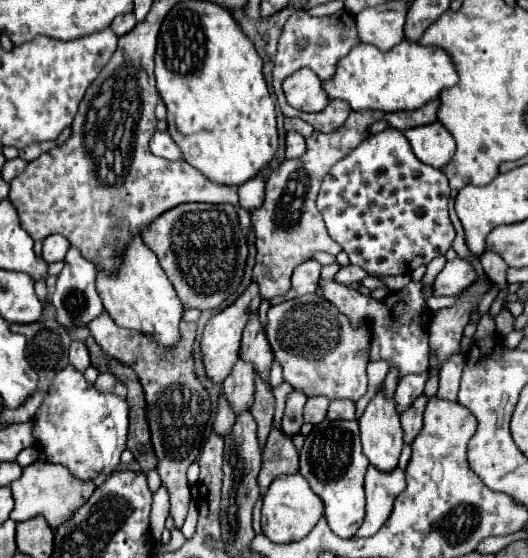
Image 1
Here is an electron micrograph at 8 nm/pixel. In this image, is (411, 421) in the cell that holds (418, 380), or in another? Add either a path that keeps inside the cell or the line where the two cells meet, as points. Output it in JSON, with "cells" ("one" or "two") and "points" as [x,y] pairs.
{"cells":"two","points":[[400,415],[404,414],[405,410],[409,409],[410,405],[413,405],[414,401],[417,400],[419,396],[423,395]]}

